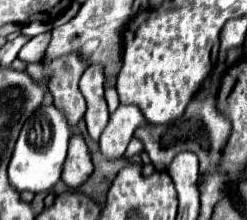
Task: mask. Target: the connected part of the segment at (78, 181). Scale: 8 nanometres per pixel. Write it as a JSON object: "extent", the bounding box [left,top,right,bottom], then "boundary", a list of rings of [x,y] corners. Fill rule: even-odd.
{"extent":[62,135,94,189],"boundary":[[[74,135],[72,143],[70,143],[70,149],[68,149],[68,159],[64,163],[62,181],[70,189],[76,189],[92,175],[92,171],[94,171],[94,167],[92,167],[88,147],[86,147],[82,135]]]}

